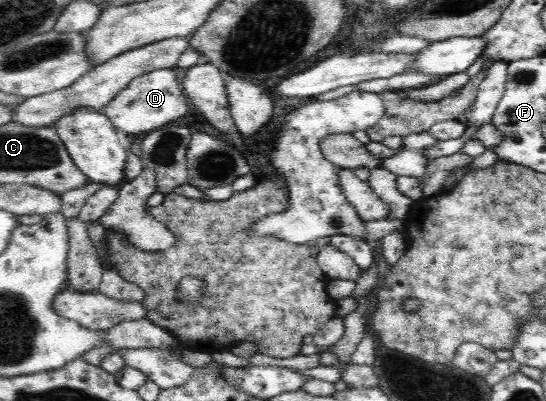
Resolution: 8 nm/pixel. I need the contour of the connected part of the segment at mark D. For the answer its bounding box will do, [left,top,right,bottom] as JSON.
[102,68,188,137]

